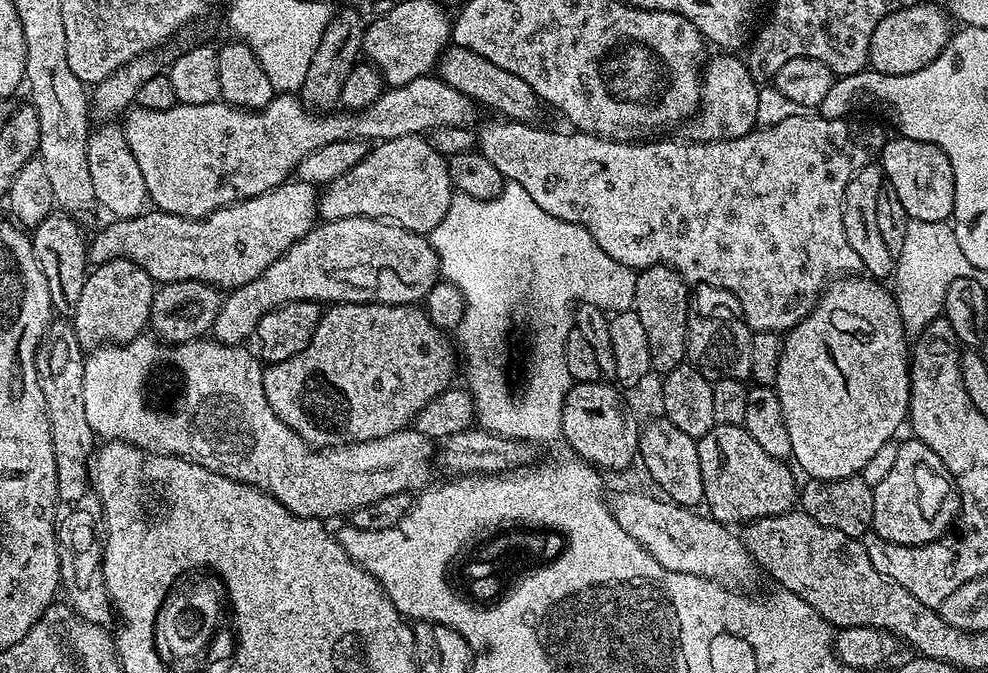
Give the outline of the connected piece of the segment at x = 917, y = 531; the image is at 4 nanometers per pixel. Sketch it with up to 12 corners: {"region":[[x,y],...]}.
{"region":[[921,440],[898,447],[873,487],[871,531],[929,544],[960,515],[942,458]]}

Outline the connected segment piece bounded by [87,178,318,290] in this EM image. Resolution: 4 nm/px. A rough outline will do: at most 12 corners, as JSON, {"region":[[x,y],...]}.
{"region":[[289,178],[200,220],[154,208],[109,221],[91,267],[158,284],[254,282],[318,223]]}

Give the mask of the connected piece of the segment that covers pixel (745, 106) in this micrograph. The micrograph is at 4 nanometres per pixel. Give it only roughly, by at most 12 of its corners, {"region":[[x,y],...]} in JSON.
{"region":[[736,54],[703,65],[693,141],[757,127],[758,82]]}

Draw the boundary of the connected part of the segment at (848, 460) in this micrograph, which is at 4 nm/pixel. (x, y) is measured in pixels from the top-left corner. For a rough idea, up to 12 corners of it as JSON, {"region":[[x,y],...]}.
{"region":[[864,274],[788,329],[795,467],[863,473],[908,415],[910,336]]}

